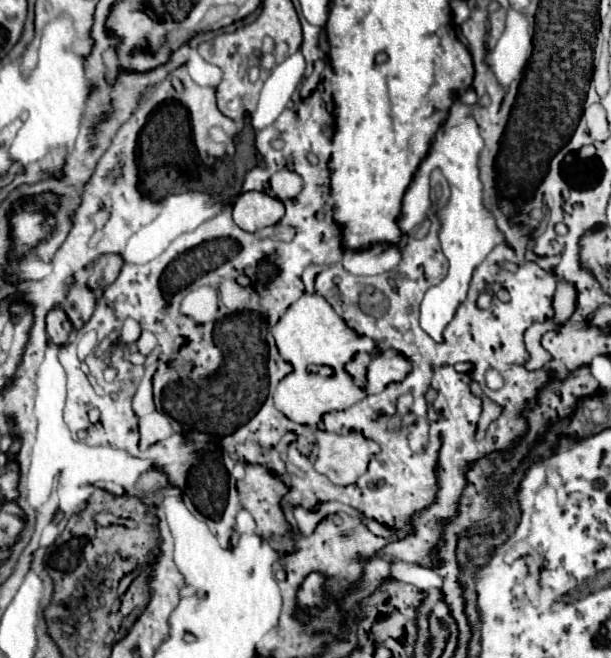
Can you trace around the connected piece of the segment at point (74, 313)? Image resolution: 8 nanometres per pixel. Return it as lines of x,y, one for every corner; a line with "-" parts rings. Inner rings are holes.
73,283
71,289
69,289
69,293
67,293
67,297
65,297
65,301
61,303
61,309
69,315
73,327
79,329
93,315
95,301
97,301
97,295
87,285

